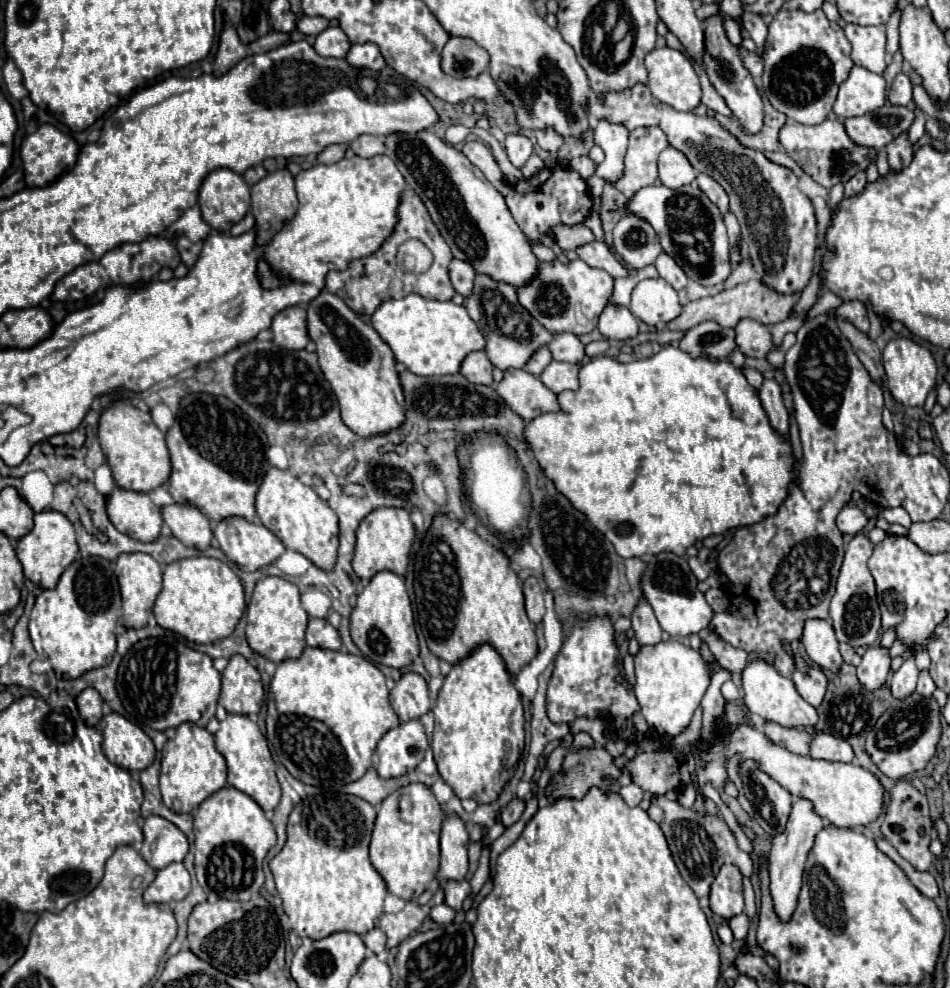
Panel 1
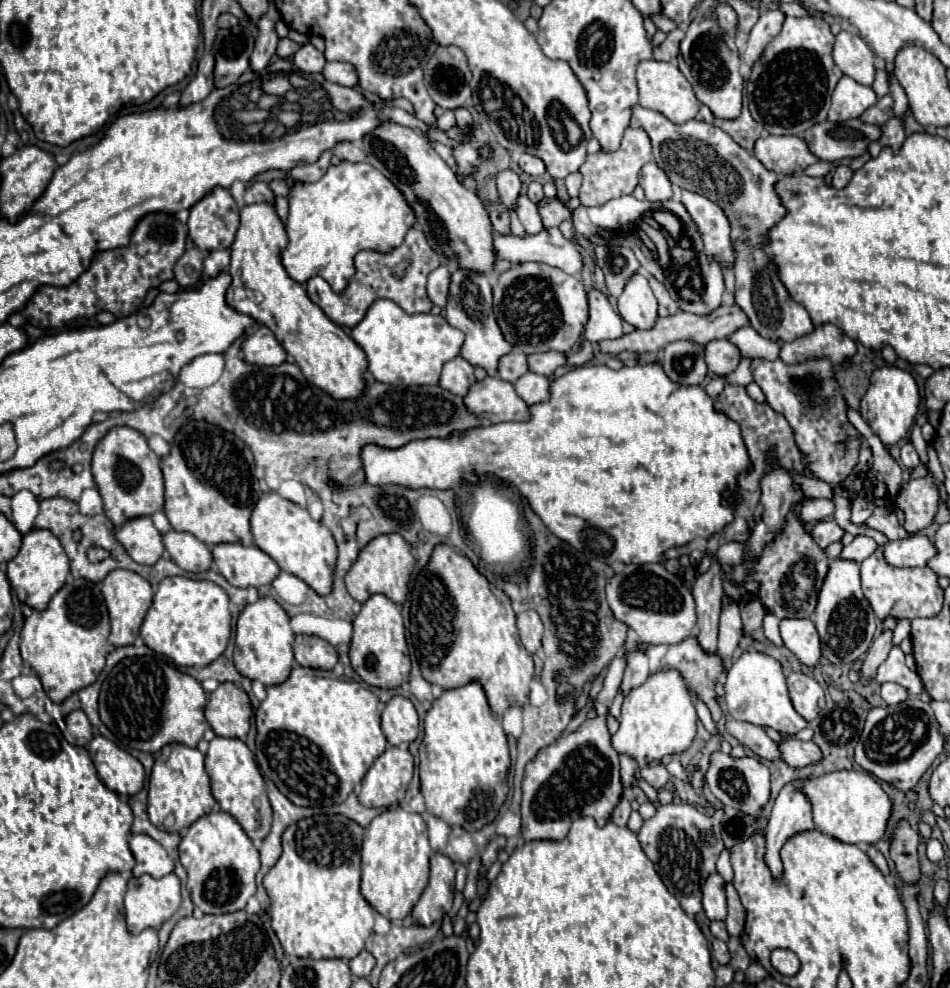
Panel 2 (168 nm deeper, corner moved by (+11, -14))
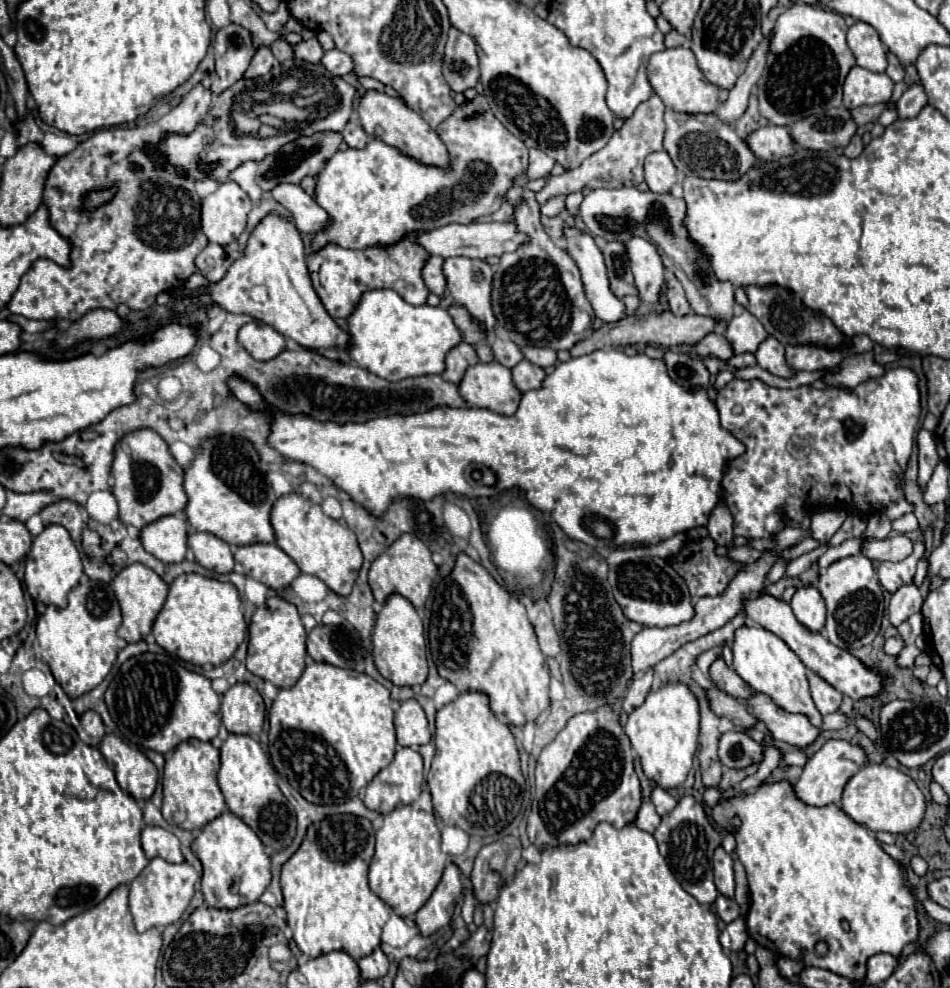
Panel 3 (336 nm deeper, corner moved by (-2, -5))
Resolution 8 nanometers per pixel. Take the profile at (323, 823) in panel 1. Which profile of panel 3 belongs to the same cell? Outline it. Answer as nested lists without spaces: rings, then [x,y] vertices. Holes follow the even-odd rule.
[[[332,815],[322,819],[320,823],[310,825],[300,849],[284,863],[282,867],[282,893],[284,893],[284,909],[288,913],[286,921],[294,931],[294,943],[298,949],[310,959],[330,953],[342,951],[352,959],[362,959],[370,955],[380,945],[382,927],[390,917],[388,905],[376,897],[368,887],[368,865],[374,855],[374,829],[368,819],[354,815]]]

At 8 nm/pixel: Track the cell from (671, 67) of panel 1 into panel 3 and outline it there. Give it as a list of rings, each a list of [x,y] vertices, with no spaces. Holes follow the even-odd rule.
[[[674,47],[654,53],[648,61],[648,81],[654,91],[662,97],[664,105],[672,111],[680,113],[714,113],[718,107],[718,91],[720,87],[706,81],[702,71],[696,65],[696,57],[690,47]]]

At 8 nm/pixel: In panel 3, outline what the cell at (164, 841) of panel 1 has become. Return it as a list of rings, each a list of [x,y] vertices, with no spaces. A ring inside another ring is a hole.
[[[144,827],[142,829],[142,849],[148,859],[162,857],[170,863],[184,861],[178,837],[162,827]]]

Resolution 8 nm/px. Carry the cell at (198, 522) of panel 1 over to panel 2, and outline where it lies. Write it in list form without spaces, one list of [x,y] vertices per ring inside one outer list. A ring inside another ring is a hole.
[[[169,530],[163,534],[165,550],[169,552],[171,560],[177,562],[183,570],[189,572],[205,572],[209,570],[213,558],[207,544],[203,544],[199,538],[195,538],[189,532],[177,532]]]

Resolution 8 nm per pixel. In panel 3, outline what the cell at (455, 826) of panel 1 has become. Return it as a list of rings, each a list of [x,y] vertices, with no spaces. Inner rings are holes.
[[[450,863],[444,869],[442,881],[438,883],[432,897],[426,901],[426,905],[416,913],[416,925],[420,929],[422,937],[432,935],[440,927],[450,923],[450,917],[454,913],[456,901],[462,897],[462,877],[454,863]]]

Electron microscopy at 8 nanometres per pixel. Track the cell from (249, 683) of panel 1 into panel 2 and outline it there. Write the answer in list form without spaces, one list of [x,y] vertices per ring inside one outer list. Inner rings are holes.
[[[223,682],[209,694],[205,718],[217,736],[243,738],[251,726],[251,702],[243,688],[233,682]]]

